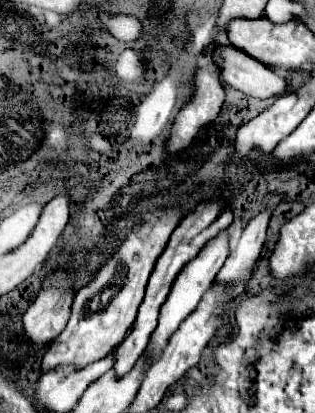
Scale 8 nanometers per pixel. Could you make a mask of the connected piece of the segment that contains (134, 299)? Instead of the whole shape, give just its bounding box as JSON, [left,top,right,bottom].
[41,211,179,373]

